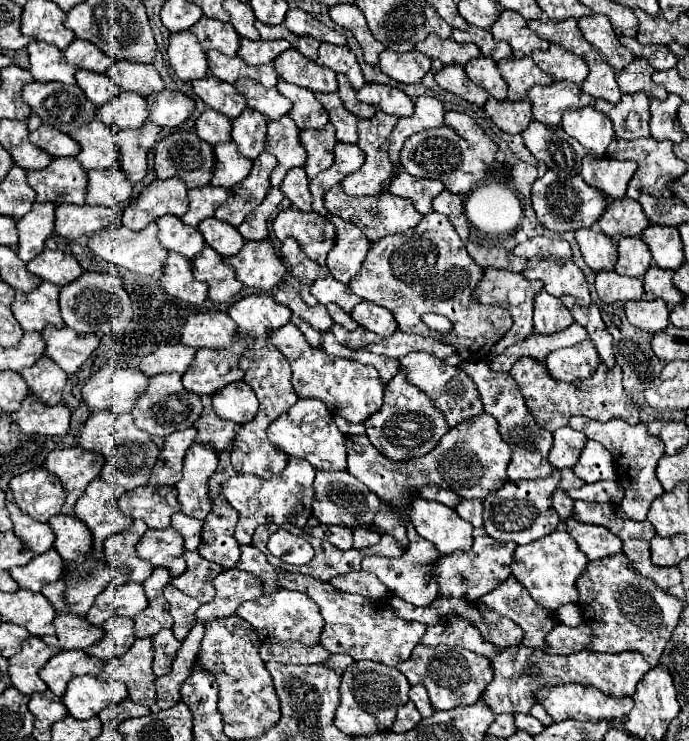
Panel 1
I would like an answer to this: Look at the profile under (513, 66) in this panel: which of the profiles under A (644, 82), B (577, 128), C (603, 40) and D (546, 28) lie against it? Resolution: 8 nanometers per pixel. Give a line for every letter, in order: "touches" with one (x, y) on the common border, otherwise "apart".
A: apart
B: apart
C: apart
D: apart

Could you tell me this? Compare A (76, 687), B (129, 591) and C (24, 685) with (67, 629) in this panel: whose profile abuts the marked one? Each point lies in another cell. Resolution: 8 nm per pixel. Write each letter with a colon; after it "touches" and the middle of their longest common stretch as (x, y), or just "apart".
A: apart
B: touches (91, 623)
C: touches (50, 644)

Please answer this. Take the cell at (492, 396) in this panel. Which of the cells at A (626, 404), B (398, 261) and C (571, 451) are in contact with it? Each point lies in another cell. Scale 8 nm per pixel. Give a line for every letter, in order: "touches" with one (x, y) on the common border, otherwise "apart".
A: touches (526, 406)
B: touches (474, 361)
C: touches (548, 452)

